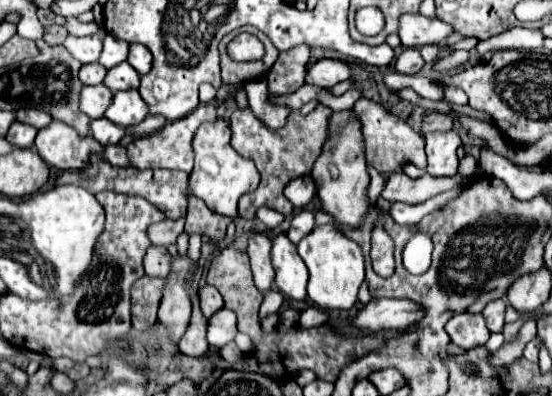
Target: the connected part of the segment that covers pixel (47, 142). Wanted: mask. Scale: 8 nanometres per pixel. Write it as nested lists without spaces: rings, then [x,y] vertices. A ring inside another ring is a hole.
[[[51,121],[47,127],[43,127],[37,133],[35,147],[47,165],[61,171],[85,169],[91,161],[91,155],[103,159],[103,145],[97,143],[93,135],[79,137],[61,121]]]

